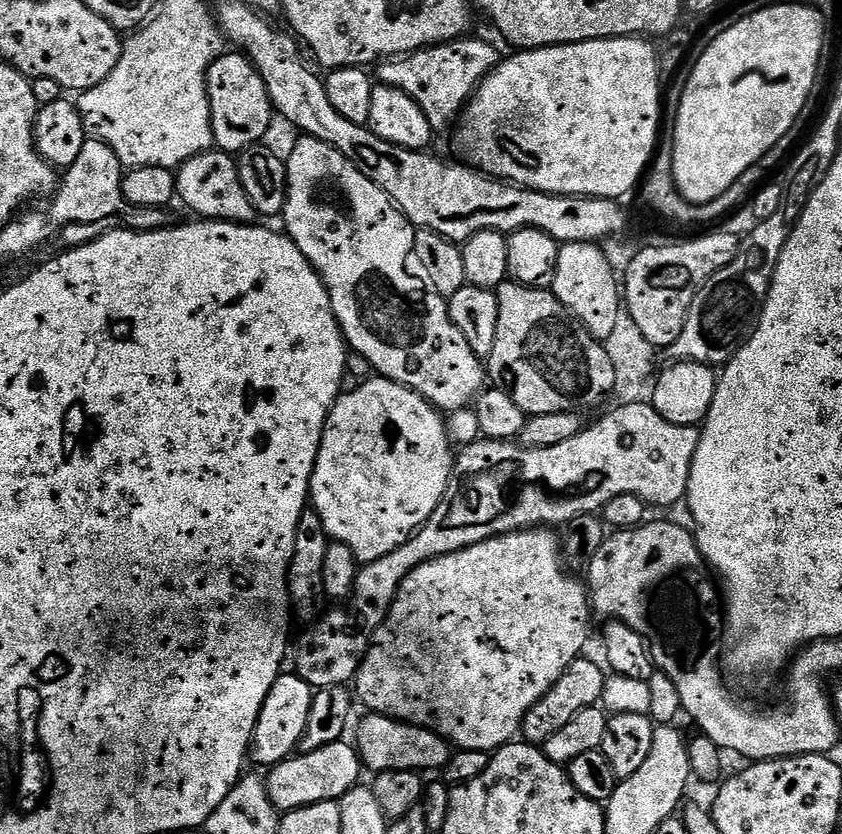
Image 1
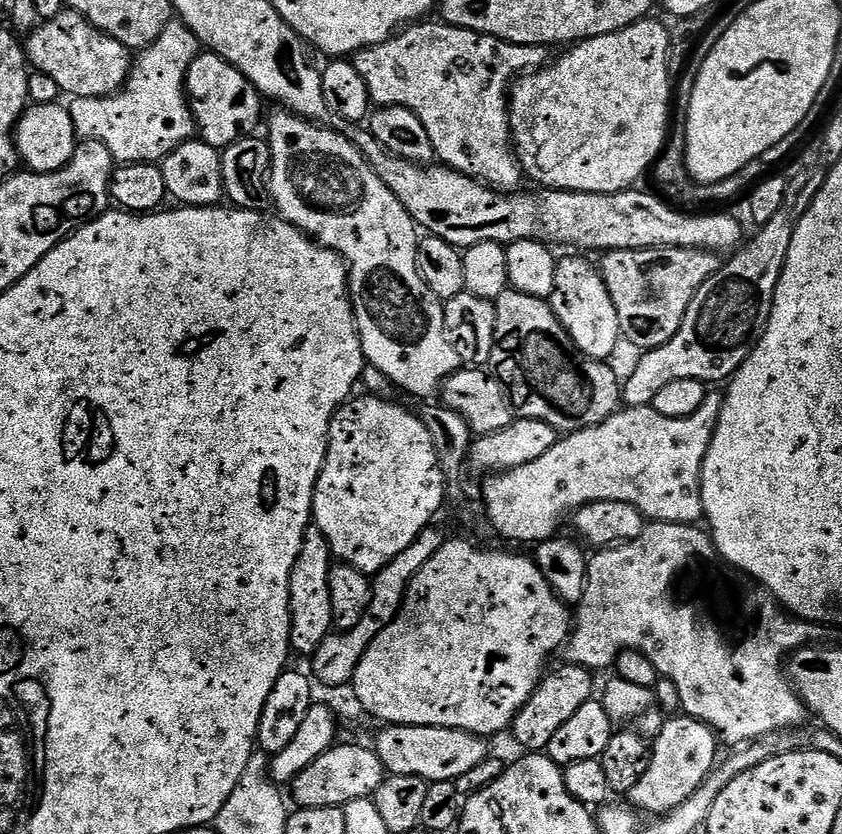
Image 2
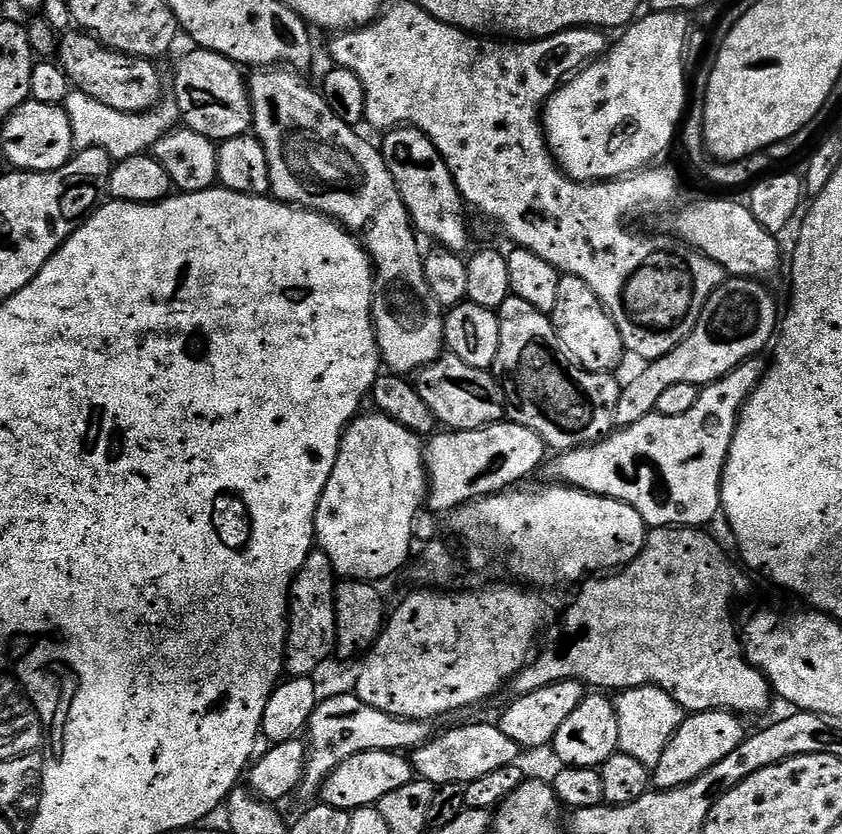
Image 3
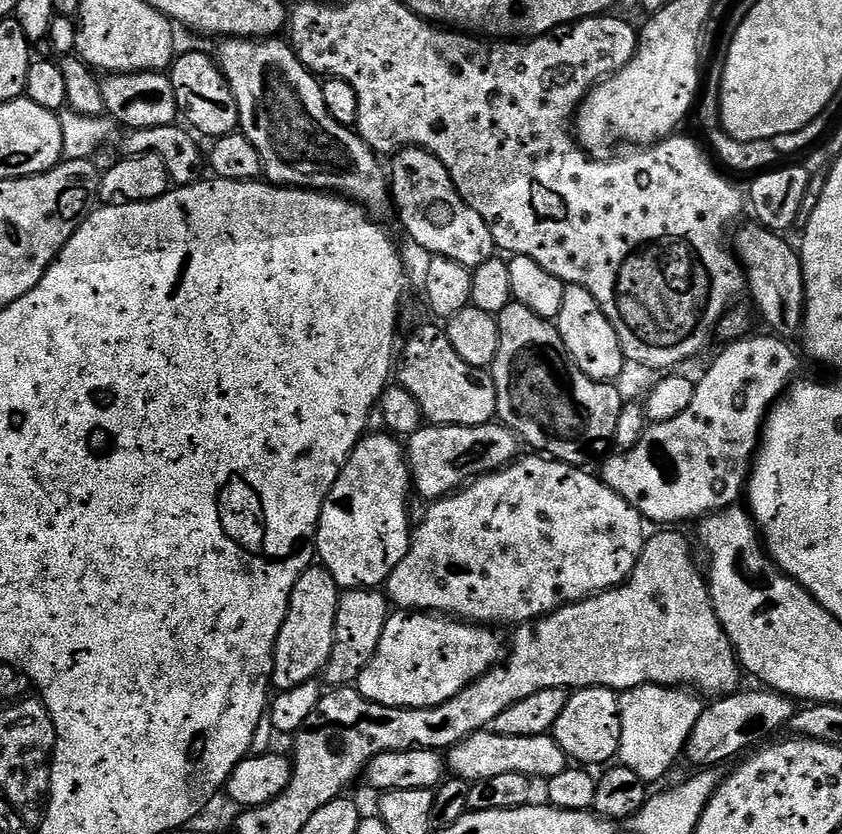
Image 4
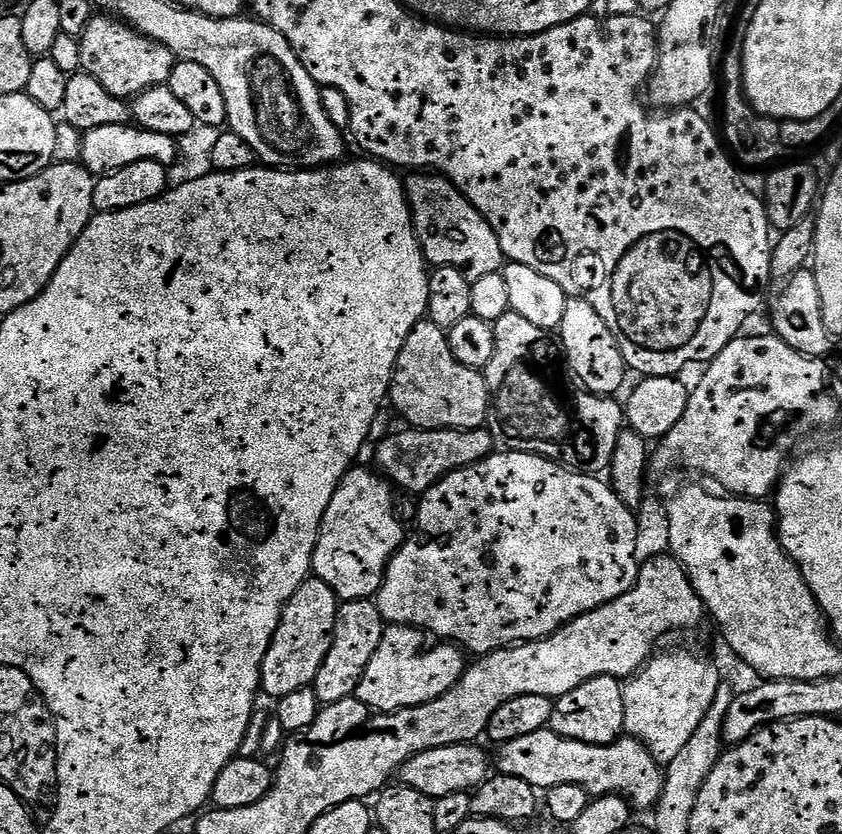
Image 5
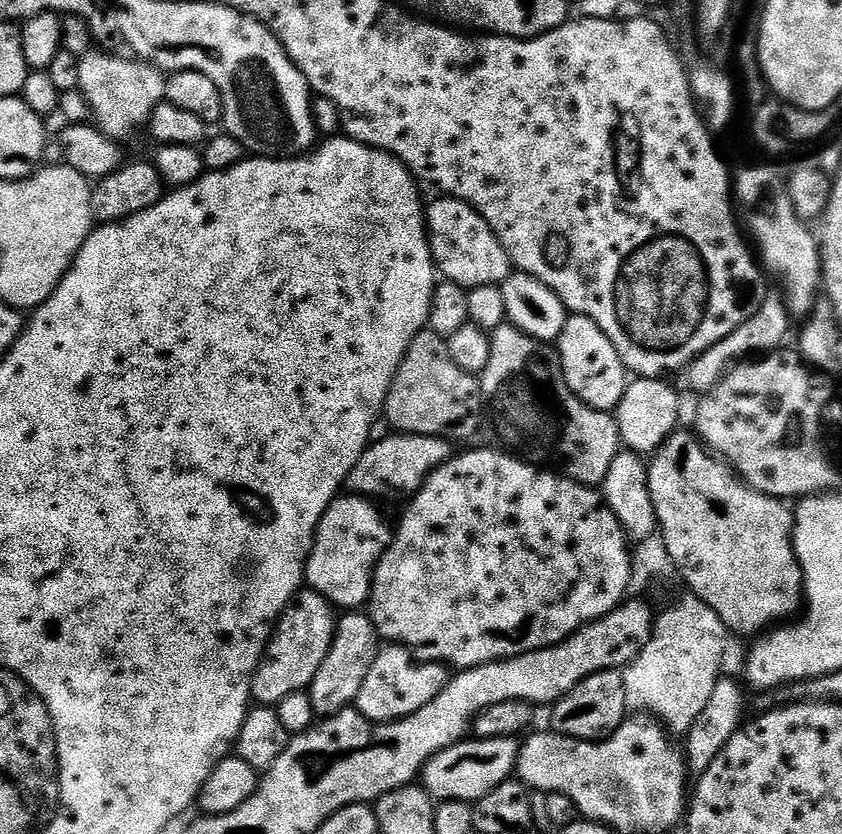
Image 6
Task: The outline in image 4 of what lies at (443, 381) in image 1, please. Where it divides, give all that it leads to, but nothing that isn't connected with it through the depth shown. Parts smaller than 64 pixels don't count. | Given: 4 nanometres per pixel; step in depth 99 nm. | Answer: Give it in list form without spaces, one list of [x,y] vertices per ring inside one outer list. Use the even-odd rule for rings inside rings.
[[[224,38],[219,41],[220,49],[214,52],[215,59],[218,61],[220,71],[224,73],[228,79],[230,90],[234,94],[234,98],[238,102],[238,114],[240,115],[239,131],[243,132],[246,138],[250,138],[250,142],[254,142],[254,146],[258,150],[258,154],[264,163],[263,175],[267,177],[273,184],[279,184],[285,188],[310,188],[313,190],[323,190],[333,194],[339,194],[349,200],[355,200],[357,204],[368,209],[369,213],[377,214],[384,207],[389,207],[390,204],[390,180],[380,169],[377,153],[373,152],[368,147],[360,135],[352,128],[342,126],[338,122],[334,122],[334,118],[330,118],[330,110],[326,110],[326,102],[322,102],[322,90],[320,89],[321,81],[317,79],[313,73],[309,72],[304,64],[292,51],[287,43],[283,44],[283,39],[280,38]]]

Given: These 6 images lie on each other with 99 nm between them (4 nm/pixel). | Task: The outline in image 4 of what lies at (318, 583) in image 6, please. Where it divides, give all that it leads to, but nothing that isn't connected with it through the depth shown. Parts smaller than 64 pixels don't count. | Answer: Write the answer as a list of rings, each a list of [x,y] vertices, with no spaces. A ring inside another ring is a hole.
[[[368,434],[356,443],[356,449],[350,454],[342,474],[338,474],[338,482],[334,482],[322,506],[316,531],[316,555],[319,563],[332,575],[340,589],[379,589],[398,566],[398,562],[406,558],[410,543],[408,488],[410,492],[406,448],[395,435]]]

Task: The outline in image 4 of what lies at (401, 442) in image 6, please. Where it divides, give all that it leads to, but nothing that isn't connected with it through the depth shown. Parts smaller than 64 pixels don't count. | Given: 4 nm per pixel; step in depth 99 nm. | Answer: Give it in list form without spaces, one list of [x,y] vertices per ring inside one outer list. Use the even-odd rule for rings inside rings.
[[[499,422],[470,426],[438,424],[422,426],[406,440],[411,483],[425,501],[435,502],[459,492],[466,484],[491,472],[499,472],[517,459],[518,437]]]

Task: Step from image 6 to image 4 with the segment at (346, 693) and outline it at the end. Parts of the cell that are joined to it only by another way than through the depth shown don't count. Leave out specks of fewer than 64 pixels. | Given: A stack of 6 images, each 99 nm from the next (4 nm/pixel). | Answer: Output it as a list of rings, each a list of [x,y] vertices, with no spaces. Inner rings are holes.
[[[354,588],[345,591],[338,602],[338,614],[334,622],[334,646],[323,670],[322,680],[333,689],[355,685],[362,670],[374,658],[378,642],[382,642],[382,630],[390,615],[390,601],[383,591],[371,588]]]

